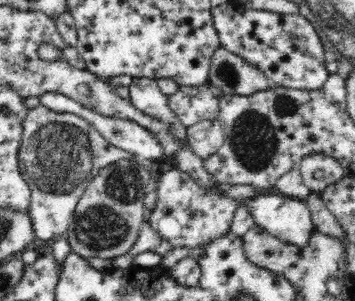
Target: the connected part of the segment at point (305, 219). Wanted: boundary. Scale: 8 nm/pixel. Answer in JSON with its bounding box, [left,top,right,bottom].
[246,193,316,248]

